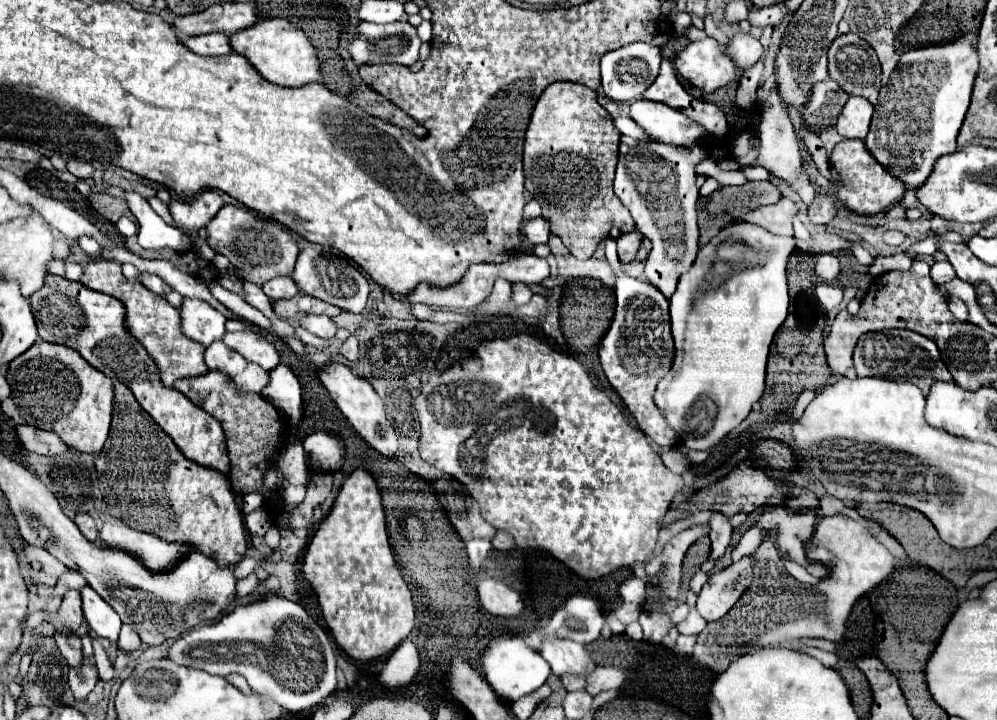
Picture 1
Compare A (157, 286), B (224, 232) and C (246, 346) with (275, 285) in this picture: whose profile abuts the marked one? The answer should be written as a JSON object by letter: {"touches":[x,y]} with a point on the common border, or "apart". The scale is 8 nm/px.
{"A":"apart","B":{"touches":[275,277]},"C":"apart"}

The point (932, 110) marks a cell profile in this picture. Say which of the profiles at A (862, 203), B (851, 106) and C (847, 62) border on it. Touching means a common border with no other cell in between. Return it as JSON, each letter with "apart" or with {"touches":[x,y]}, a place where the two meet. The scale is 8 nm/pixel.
{"A":{"touches":[883,165]},"B":{"touches":[870,122]},"C":{"touches":[877,96]}}

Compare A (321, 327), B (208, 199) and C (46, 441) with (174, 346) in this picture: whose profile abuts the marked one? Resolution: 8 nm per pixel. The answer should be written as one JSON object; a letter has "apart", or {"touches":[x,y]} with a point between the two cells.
{"A":"apart","B":"apart","C":"apart"}

